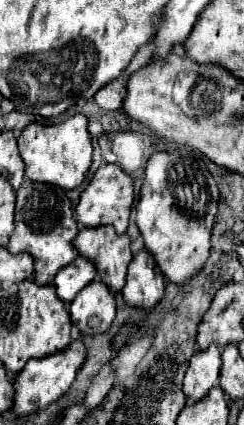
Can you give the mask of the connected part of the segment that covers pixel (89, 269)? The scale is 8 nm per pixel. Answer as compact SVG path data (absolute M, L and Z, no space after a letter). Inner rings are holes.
M77 256L71 264L63 266L55 276L55 288L57 288L59 300L69 304L75 298L75 294L81 288L85 288L93 278L95 278L93 264L89 264L89 260L81 258L81 256Z

